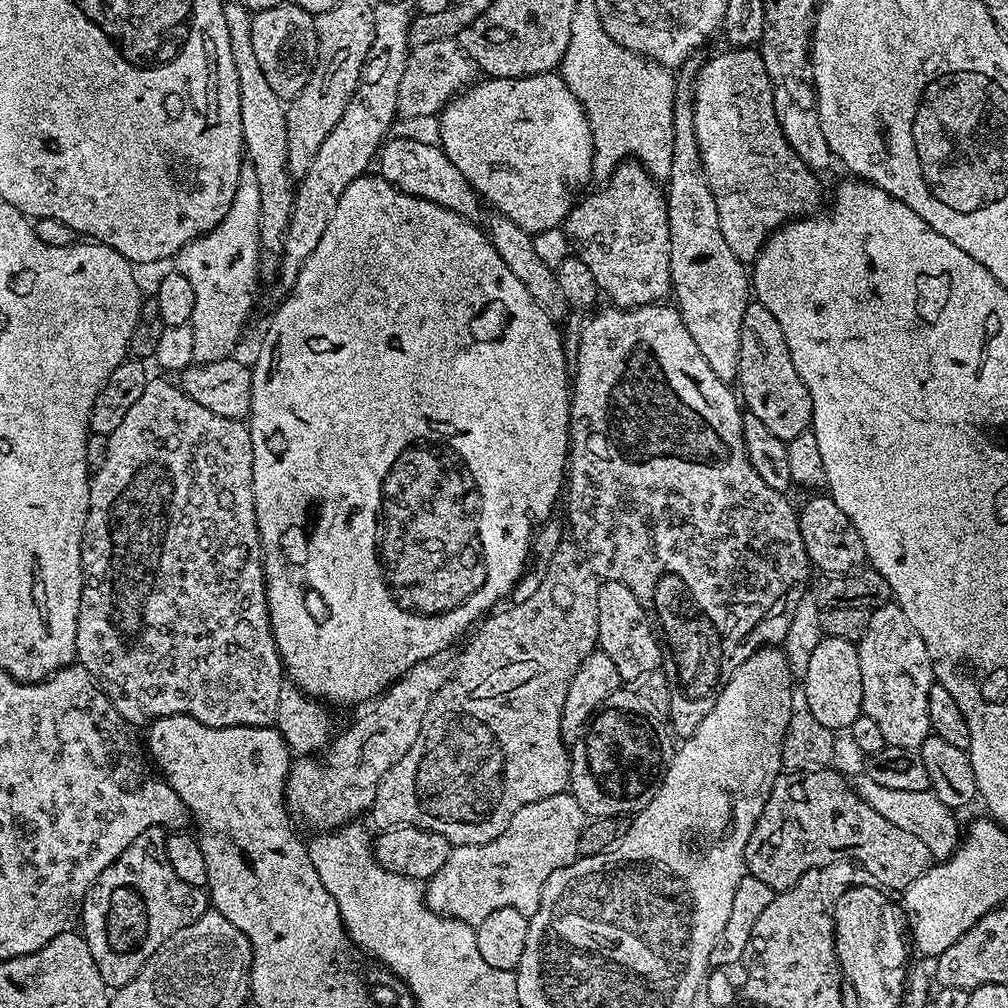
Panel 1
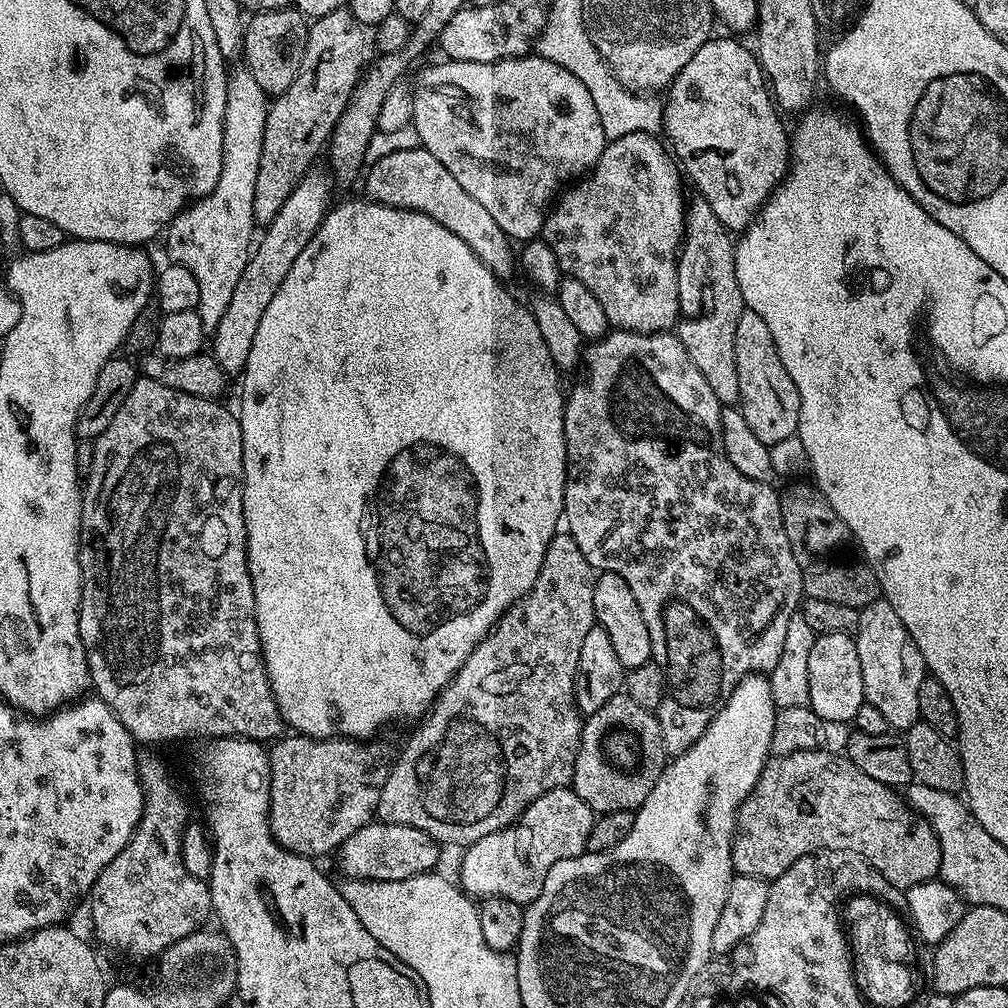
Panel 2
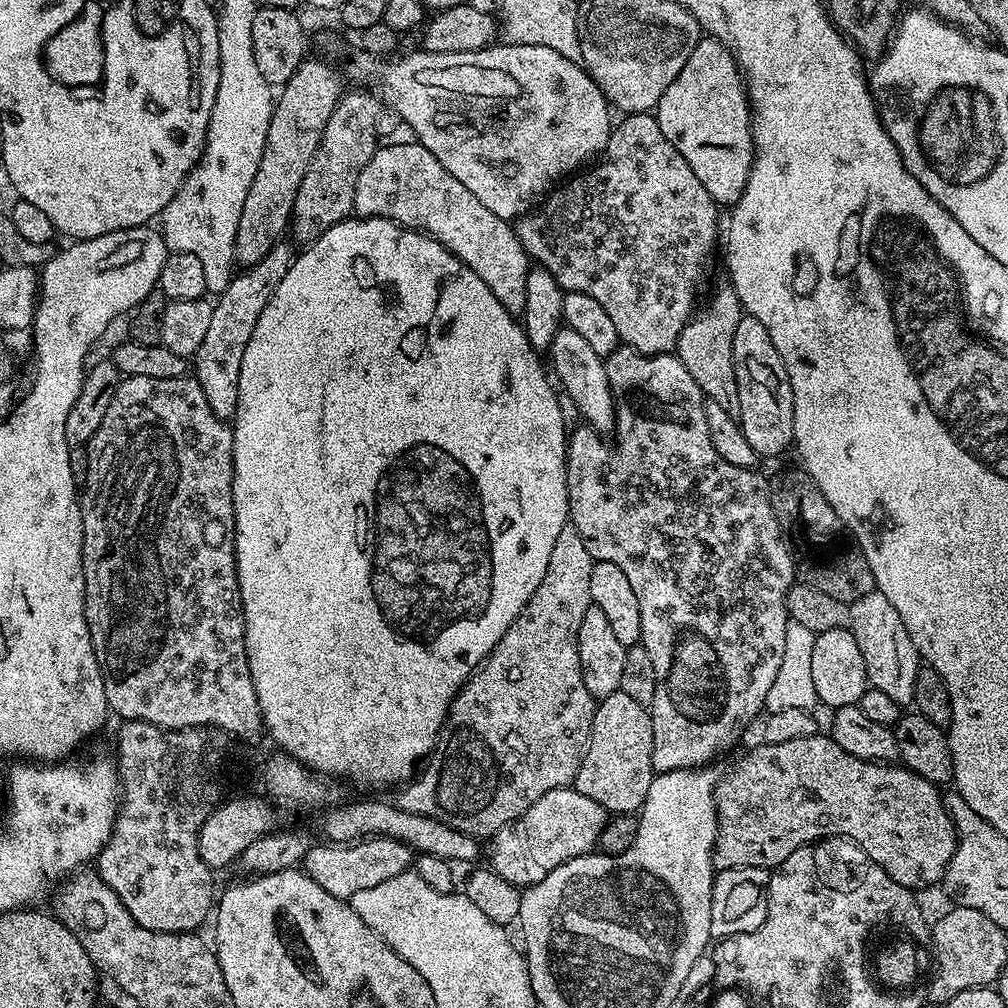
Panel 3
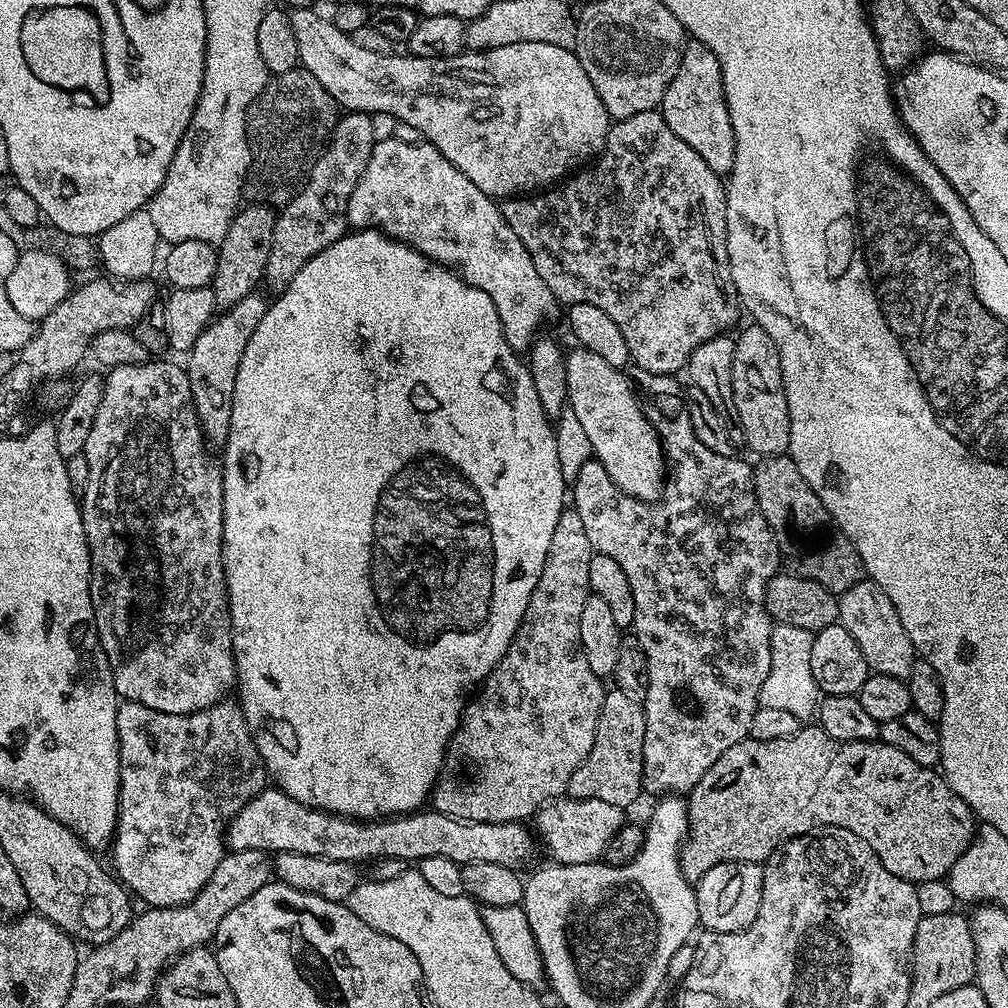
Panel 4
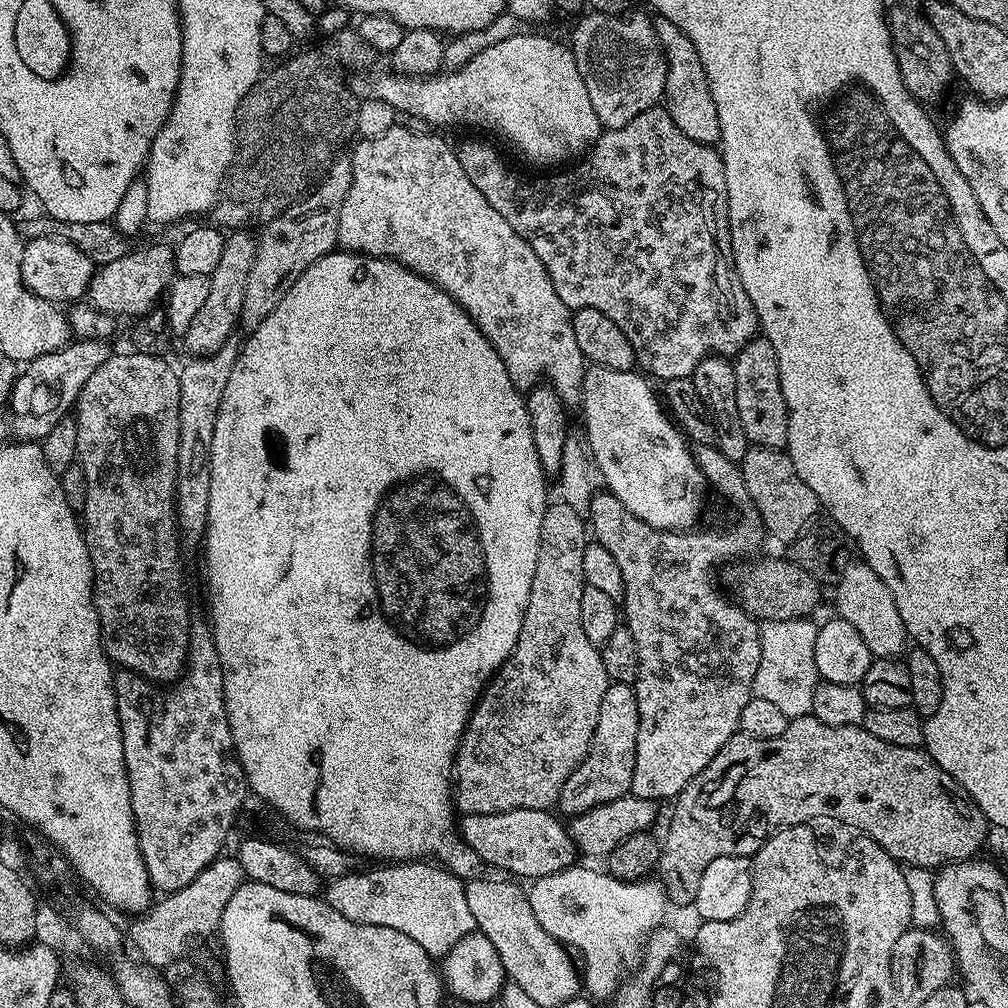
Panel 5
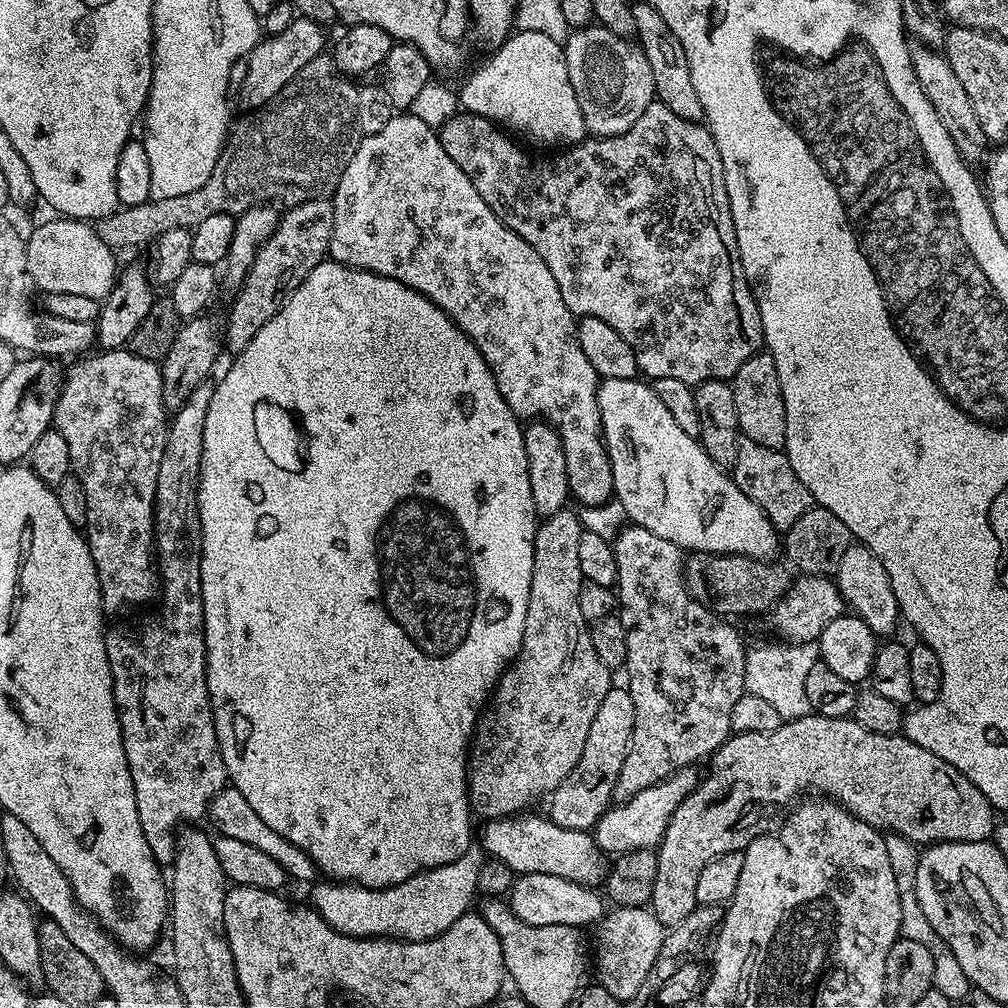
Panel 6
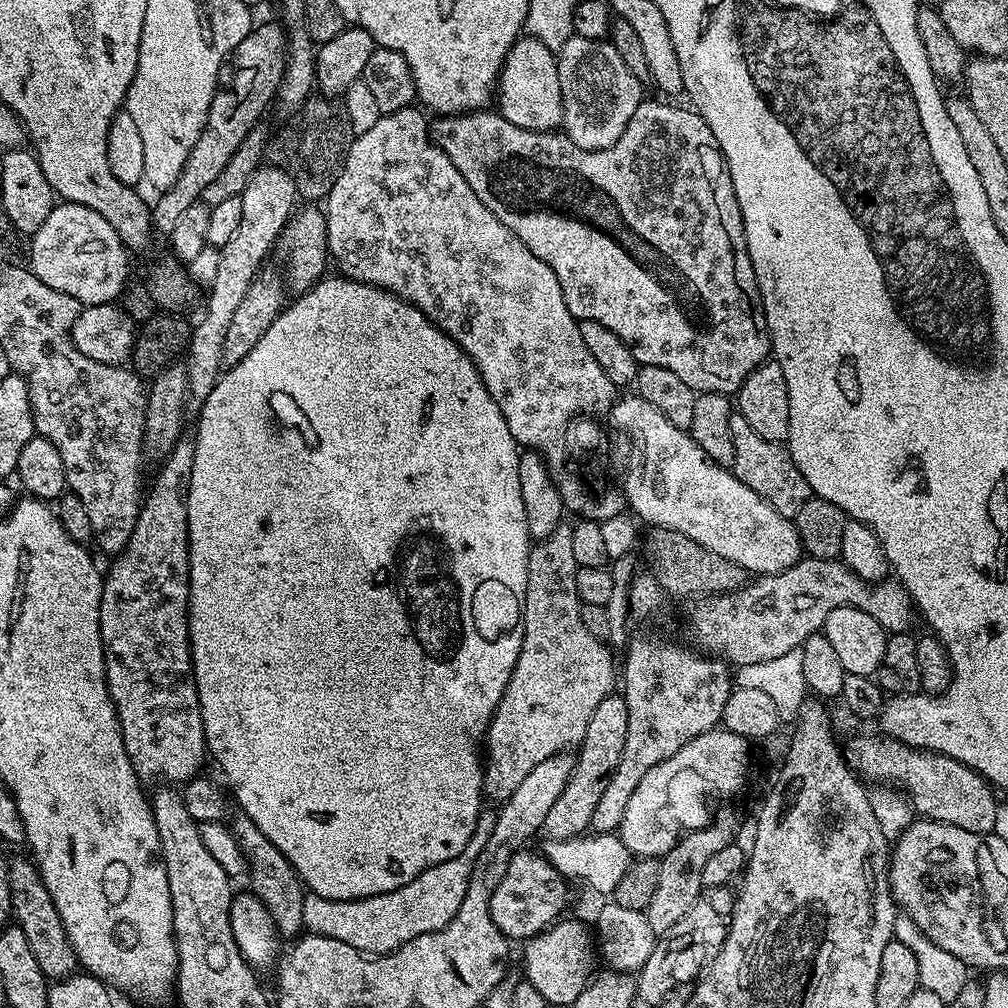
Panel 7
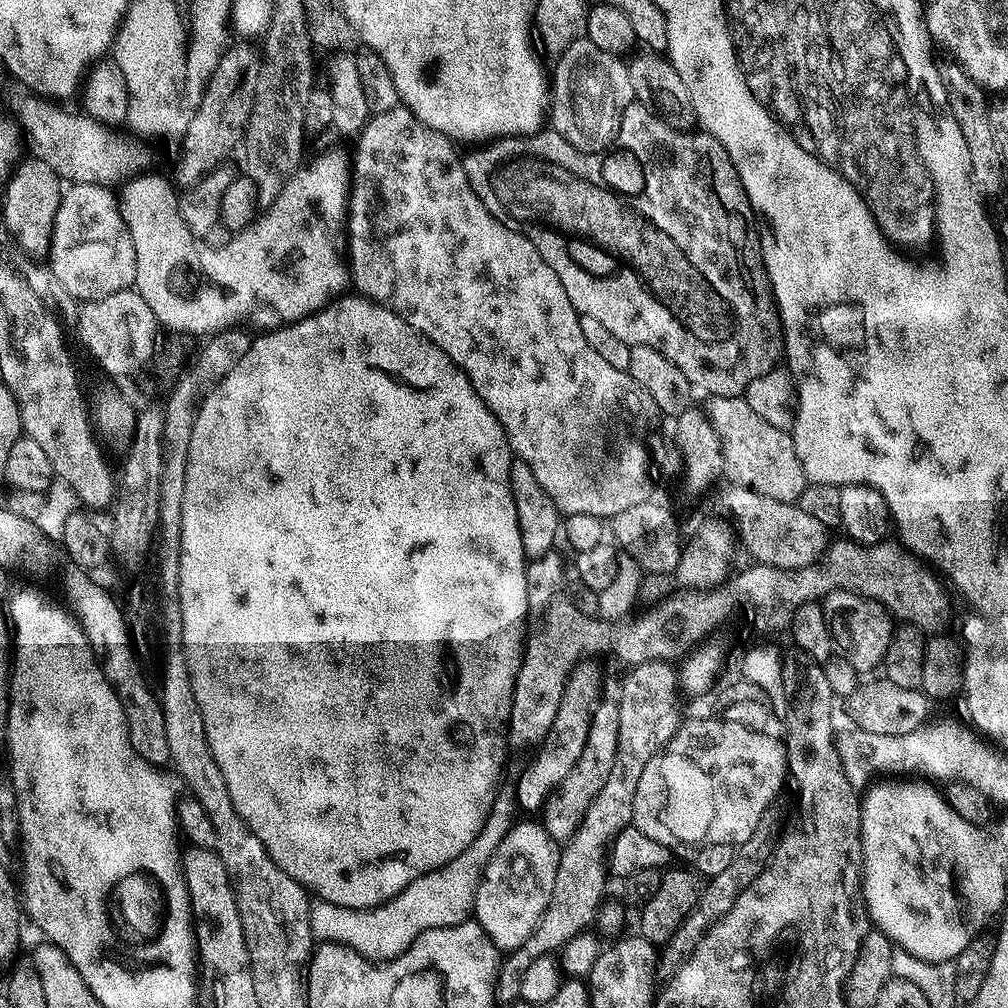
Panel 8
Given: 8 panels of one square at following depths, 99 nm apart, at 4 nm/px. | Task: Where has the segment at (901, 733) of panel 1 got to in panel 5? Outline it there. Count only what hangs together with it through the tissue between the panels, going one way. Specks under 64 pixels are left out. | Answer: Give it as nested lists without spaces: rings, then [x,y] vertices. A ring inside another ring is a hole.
[[[863,562],[848,564],[840,583],[835,585],[834,592],[836,592],[835,615],[841,620],[850,622],[850,626],[854,626],[858,634],[862,634],[862,642],[866,642],[873,657],[896,658],[909,647],[910,637],[898,614],[894,594],[890,594],[886,582],[882,582],[882,578],[878,578],[878,574],[874,574],[874,570],[870,570],[868,564]]]

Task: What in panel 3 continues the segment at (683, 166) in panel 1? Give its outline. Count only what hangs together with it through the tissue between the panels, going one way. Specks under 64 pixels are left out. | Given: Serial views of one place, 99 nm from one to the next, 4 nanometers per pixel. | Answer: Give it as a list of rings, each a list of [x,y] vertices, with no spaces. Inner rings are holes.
[[[731,286],[720,288],[712,296],[705,312],[697,311],[682,330],[674,349],[680,357],[682,366],[690,370],[690,378],[698,382],[707,399],[723,406],[730,418],[739,420],[738,382],[734,374],[734,330],[738,330],[738,322],[742,315],[740,300]]]

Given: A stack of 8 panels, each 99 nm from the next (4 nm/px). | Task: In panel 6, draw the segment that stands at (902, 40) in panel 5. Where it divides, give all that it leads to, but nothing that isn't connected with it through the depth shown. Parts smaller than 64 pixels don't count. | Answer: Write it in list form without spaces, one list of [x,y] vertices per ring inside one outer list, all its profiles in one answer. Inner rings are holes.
[[[915,43],[911,47],[911,64],[914,66],[915,77],[918,78],[923,92],[930,99],[938,118],[942,118],[942,126],[946,126],[946,134],[950,134],[950,138],[956,149],[960,151],[960,156],[964,159],[965,164],[969,166],[983,165],[990,152],[990,142],[982,130],[982,122],[978,122],[974,106],[971,105],[962,82],[955,76],[947,57],[937,49]]]

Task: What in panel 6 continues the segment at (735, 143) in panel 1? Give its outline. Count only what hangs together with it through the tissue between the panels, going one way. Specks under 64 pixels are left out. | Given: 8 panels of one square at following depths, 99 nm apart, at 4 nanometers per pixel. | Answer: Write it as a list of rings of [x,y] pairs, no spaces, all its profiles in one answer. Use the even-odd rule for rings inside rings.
[[[646,2],[632,4],[636,19],[635,39],[640,49],[646,54],[646,62],[650,62],[650,71],[654,74],[654,90],[656,100],[665,104],[678,118],[686,118],[697,122],[704,120],[702,102],[698,102],[698,94],[694,90],[694,82],[690,79],[690,62],[686,62],[686,50],[682,50],[682,42],[674,35],[674,30],[666,26],[662,14],[654,10]]]

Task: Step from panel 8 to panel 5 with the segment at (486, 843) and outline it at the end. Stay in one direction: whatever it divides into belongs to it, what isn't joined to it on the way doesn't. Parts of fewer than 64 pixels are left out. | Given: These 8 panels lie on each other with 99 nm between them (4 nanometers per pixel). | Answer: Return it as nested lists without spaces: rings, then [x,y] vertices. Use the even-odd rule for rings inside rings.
[[[392,862],[387,866],[374,866],[370,872],[361,870],[358,872],[346,873],[342,877],[329,879],[326,884],[326,899],[330,906],[334,906],[334,910],[338,910],[338,914],[342,914],[345,918],[350,918],[350,922],[358,922],[366,926],[390,926],[390,930],[399,930],[400,933],[406,934],[406,938],[414,938],[414,942],[418,942],[418,946],[422,946],[422,950],[426,950],[428,955],[433,958],[443,958],[454,947],[463,936],[469,936],[476,927],[474,922],[474,914],[470,914],[470,906],[466,902],[466,890],[464,889],[465,881],[460,880],[453,872],[449,872],[443,866],[437,866],[432,862]]]

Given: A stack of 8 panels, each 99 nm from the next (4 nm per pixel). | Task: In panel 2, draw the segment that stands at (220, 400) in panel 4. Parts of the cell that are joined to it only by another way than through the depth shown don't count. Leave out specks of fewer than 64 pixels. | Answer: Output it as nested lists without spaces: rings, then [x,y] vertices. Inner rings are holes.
[[[313,166],[308,169],[294,194],[286,198],[282,210],[278,210],[278,214],[263,229],[264,237],[261,240],[259,237],[251,249],[246,270],[242,270],[242,278],[238,280],[238,286],[234,288],[234,295],[230,298],[230,306],[226,306],[226,314],[222,314],[222,322],[218,322],[218,326],[211,329],[210,355],[229,377],[239,377],[243,373],[246,358],[250,358],[250,346],[254,346],[258,322],[262,322],[262,314],[266,314],[266,306],[270,306],[278,286],[282,286],[282,278],[290,274],[294,258],[298,258],[298,254],[306,250],[306,242],[316,236],[333,203],[334,177],[327,167],[320,167]]]

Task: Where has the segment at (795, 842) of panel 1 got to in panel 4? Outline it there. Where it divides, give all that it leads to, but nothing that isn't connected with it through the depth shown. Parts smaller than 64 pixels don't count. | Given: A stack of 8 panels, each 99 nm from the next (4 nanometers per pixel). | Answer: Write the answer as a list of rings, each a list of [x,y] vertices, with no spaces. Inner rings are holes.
[[[802,726],[790,738],[749,738],[730,746],[687,793],[686,803],[688,837],[680,846],[680,865],[693,886],[710,866],[722,862],[763,864],[788,840],[830,828],[845,828],[858,834],[878,854],[882,866],[898,878],[914,885],[942,880],[954,862],[962,858],[978,827],[970,806],[952,792],[936,768],[914,762],[902,750],[894,750],[894,746],[882,744],[879,739],[842,742],[830,738],[818,726]]]

